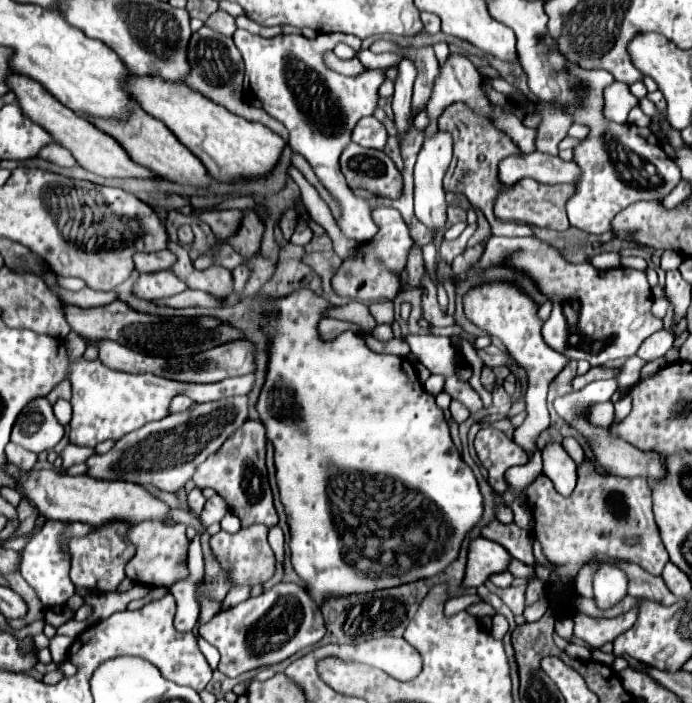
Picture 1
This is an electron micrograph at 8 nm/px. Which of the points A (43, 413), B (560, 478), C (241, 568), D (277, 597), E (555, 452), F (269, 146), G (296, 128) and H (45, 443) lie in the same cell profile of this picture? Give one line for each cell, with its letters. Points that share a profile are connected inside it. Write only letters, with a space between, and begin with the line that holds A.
A H
B E
C
D
F
G

